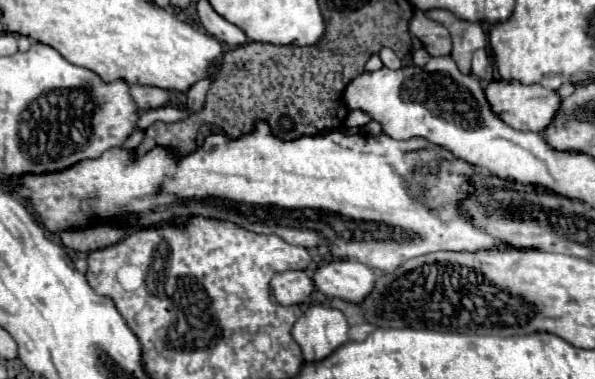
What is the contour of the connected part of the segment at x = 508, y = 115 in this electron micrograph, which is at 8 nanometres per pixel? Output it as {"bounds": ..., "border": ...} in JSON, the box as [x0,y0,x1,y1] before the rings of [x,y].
{"bounds":[486,80,562,132],"border":[[[504,80],[490,82],[486,88],[486,98],[500,120],[522,132],[544,132],[554,122],[562,102],[562,96],[556,90],[548,90],[542,84],[524,86],[520,82],[504,82]]]}

